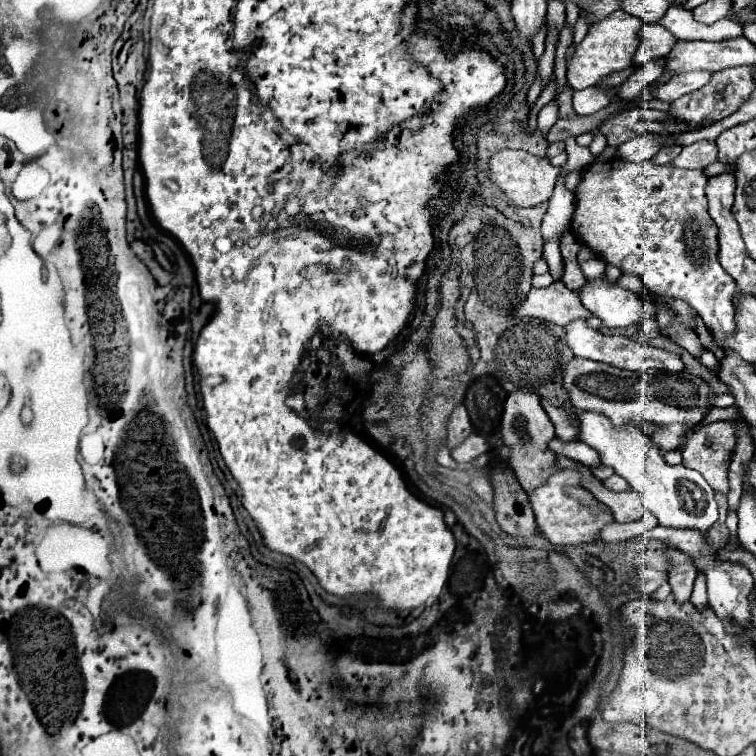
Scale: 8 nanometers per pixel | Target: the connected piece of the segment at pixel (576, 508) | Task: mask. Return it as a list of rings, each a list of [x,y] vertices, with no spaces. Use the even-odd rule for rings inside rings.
[[[559,470],[551,474],[547,482],[539,486],[533,494],[529,494],[529,504],[533,506],[537,528],[555,546],[577,546],[585,542],[599,542],[601,528],[613,522],[613,512],[607,506],[601,504],[601,512],[593,514],[591,510],[587,510],[587,506],[583,506],[579,500],[575,500],[565,492],[567,486],[583,486],[581,478],[583,476],[577,470]]]

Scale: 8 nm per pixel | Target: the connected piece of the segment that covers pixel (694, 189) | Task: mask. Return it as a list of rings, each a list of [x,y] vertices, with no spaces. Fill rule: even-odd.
[[[621,160],[591,164],[583,176],[575,194],[573,230],[575,234],[603,260],[621,268],[621,272],[637,274],[643,284],[659,296],[673,296],[687,300],[703,318],[707,330],[715,340],[727,340],[735,334],[735,310],[731,296],[735,294],[735,280],[723,270],[717,258],[717,230],[707,212],[705,196],[707,176],[701,170],[685,170],[675,166],[653,166],[649,162],[629,164]]]

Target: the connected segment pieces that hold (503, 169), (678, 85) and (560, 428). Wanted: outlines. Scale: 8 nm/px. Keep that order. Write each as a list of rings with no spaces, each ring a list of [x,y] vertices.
[[[499,150],[489,160],[487,178],[517,206],[531,208],[541,202],[547,202],[553,194],[555,182],[559,176],[559,168],[551,166],[547,158],[537,158],[523,150]]]
[[[687,72],[687,74],[677,74],[671,76],[667,82],[657,82],[653,84],[651,92],[643,98],[653,98],[653,100],[661,100],[661,102],[673,102],[683,94],[689,94],[693,90],[699,90],[701,86],[705,86],[711,78],[711,72]]]
[[[541,398],[541,406],[543,410],[547,412],[547,416],[551,418],[553,426],[555,426],[555,434],[563,440],[577,440],[577,430],[575,430],[575,422],[571,418],[571,414],[561,408],[561,406],[555,406],[551,404],[547,398]]]

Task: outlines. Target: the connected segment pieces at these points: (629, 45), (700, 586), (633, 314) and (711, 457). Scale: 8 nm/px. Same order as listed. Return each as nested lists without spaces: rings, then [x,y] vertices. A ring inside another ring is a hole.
[[[617,10],[611,16],[607,16],[607,20],[593,24],[589,28],[587,36],[583,38],[583,42],[577,46],[577,50],[571,58],[569,70],[567,70],[567,82],[573,86],[573,90],[583,90],[583,88],[595,86],[603,76],[633,66],[633,56],[639,46],[637,32],[641,26],[643,26],[643,22],[637,16],[631,16],[623,10]]]
[[[697,572],[697,578],[695,578],[695,586],[693,586],[693,594],[691,594],[691,602],[695,606],[705,606],[707,604],[707,592],[705,592],[705,578],[703,578],[703,572]]]
[[[607,276],[589,278],[577,294],[581,304],[603,320],[603,326],[631,326],[643,318],[643,300],[617,282],[607,280]]]
[[[733,420],[731,422],[705,424],[703,428],[691,432],[687,436],[687,442],[685,442],[685,448],[683,448],[683,466],[693,468],[699,474],[703,474],[705,480],[711,484],[711,488],[725,494],[725,496],[729,492],[729,464],[733,460],[735,446],[737,446],[737,438],[735,438],[737,428],[739,428],[739,424],[733,422]]]

